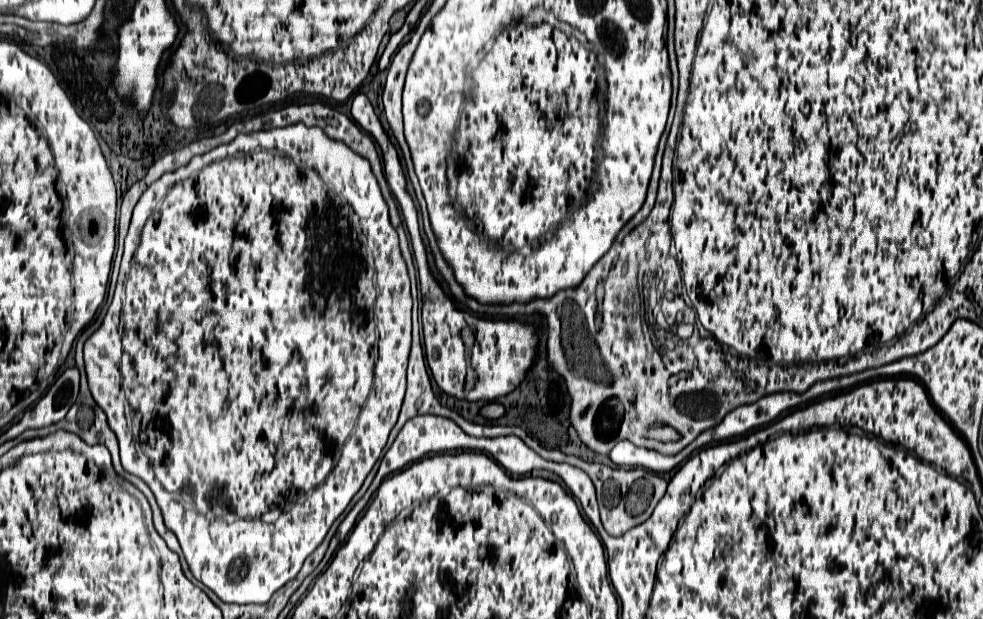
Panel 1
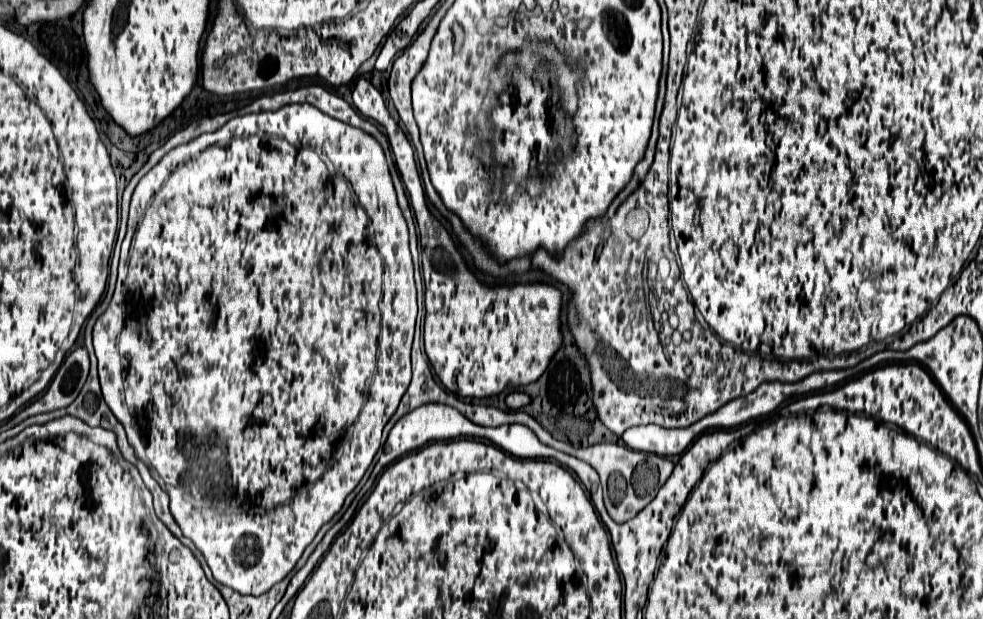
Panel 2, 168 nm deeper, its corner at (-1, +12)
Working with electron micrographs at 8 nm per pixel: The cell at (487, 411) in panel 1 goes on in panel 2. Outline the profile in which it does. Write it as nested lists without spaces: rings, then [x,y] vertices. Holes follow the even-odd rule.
[[[510,392],[510,394],[506,396],[506,406],[512,408],[512,410],[518,410],[518,408],[526,406],[528,402],[530,402],[530,396],[524,394],[524,392]]]

